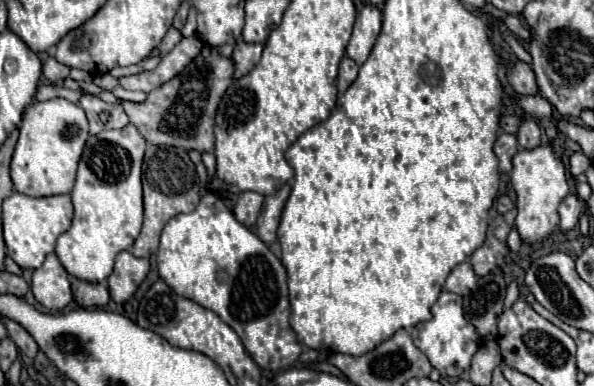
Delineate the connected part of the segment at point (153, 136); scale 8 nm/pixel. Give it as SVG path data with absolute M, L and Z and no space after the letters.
M204 44L202 52L178 76L174 76L172 80L150 92L144 104L134 104L128 100L120 102L110 92L104 92L102 98L106 102L122 104L130 122L140 130L140 134L150 144L178 146L184 150L194 148L198 152L206 152L214 148L214 130L212 130L214 114L222 94L232 84L232 76L234 76L234 60L222 56L218 52L218 46Z

